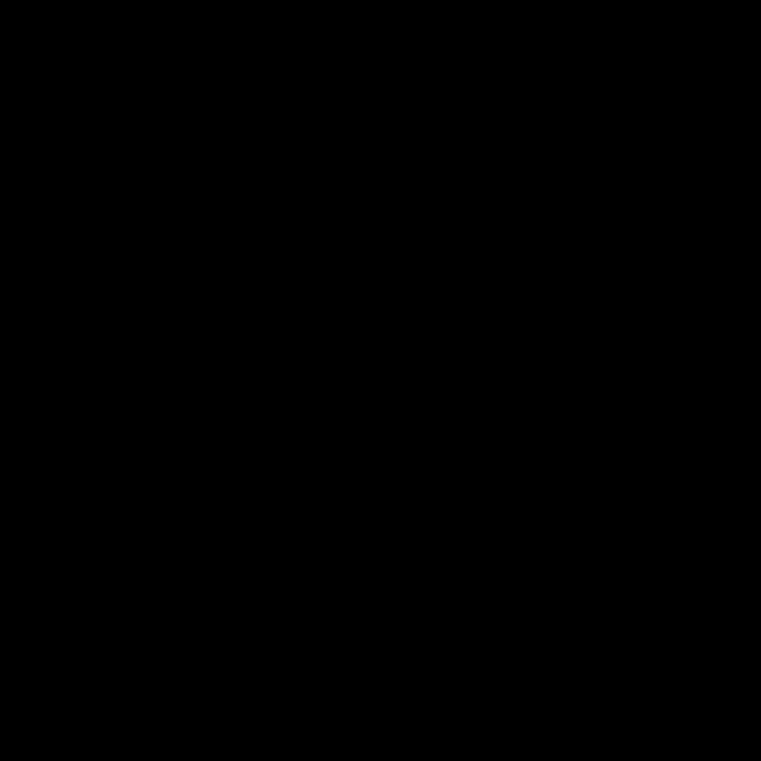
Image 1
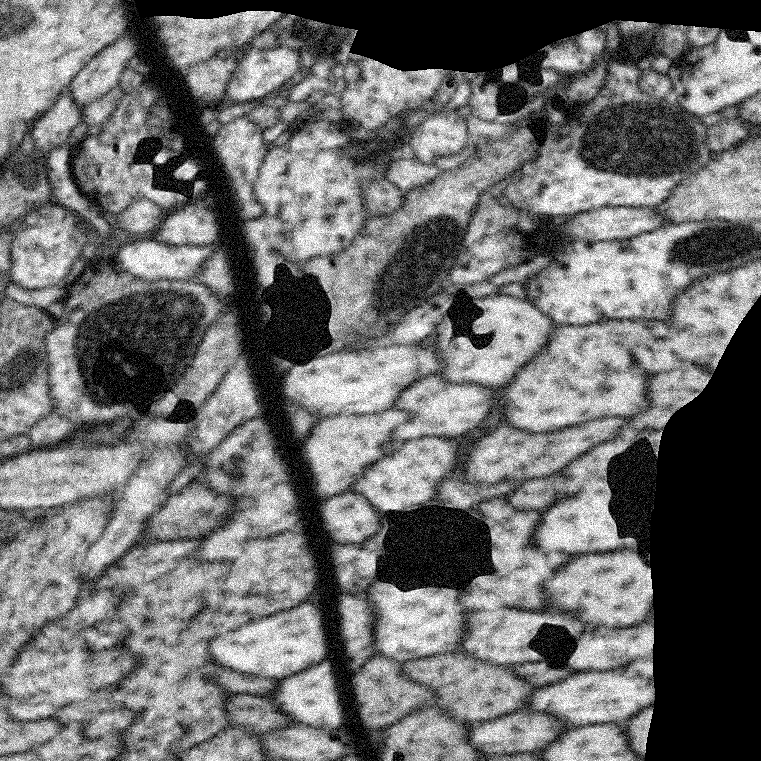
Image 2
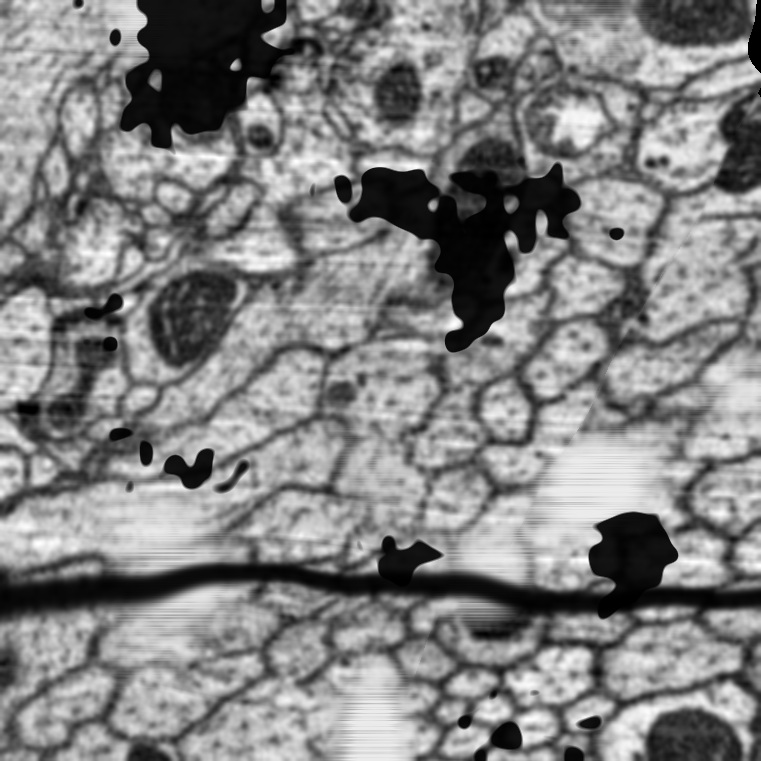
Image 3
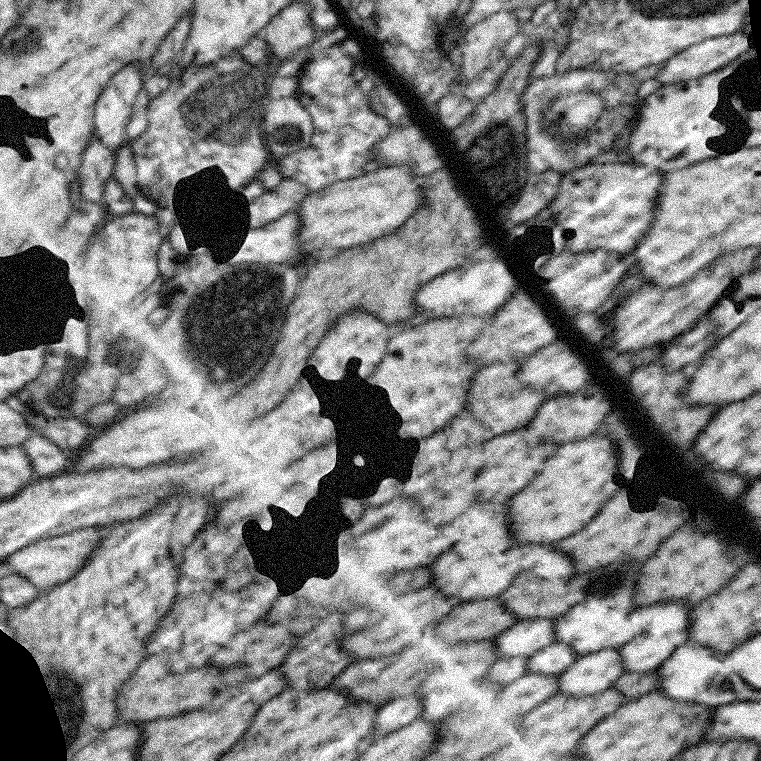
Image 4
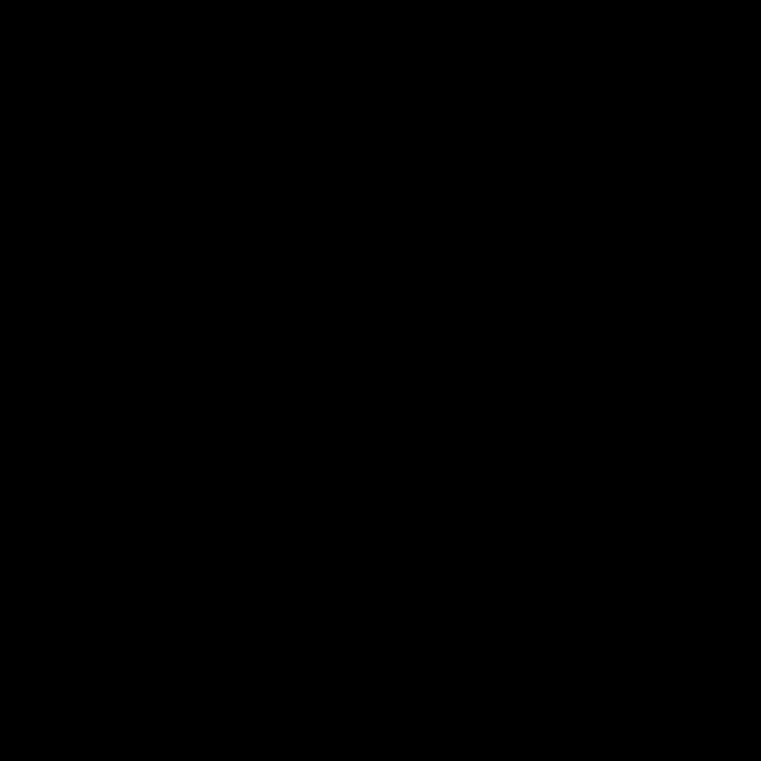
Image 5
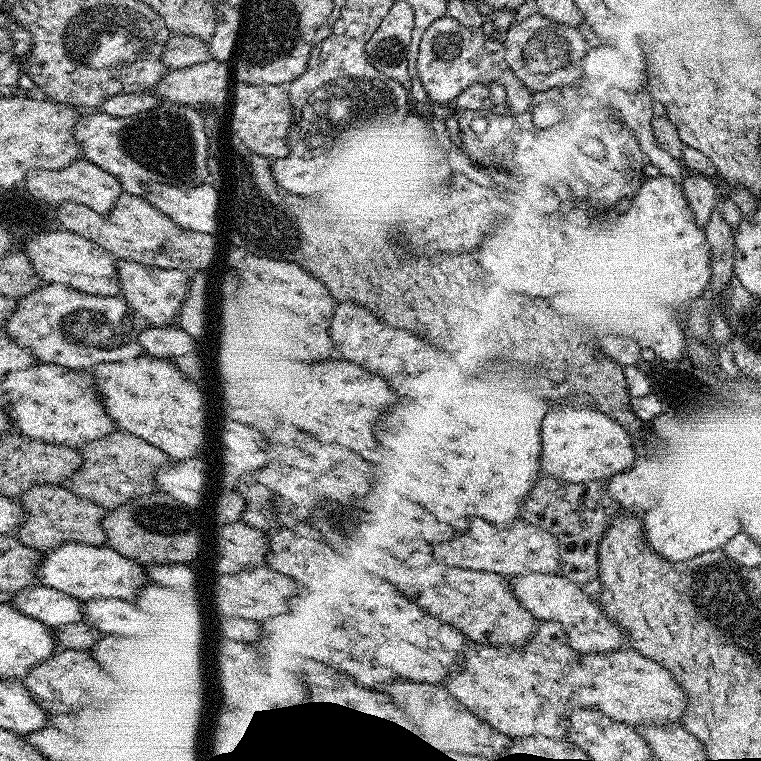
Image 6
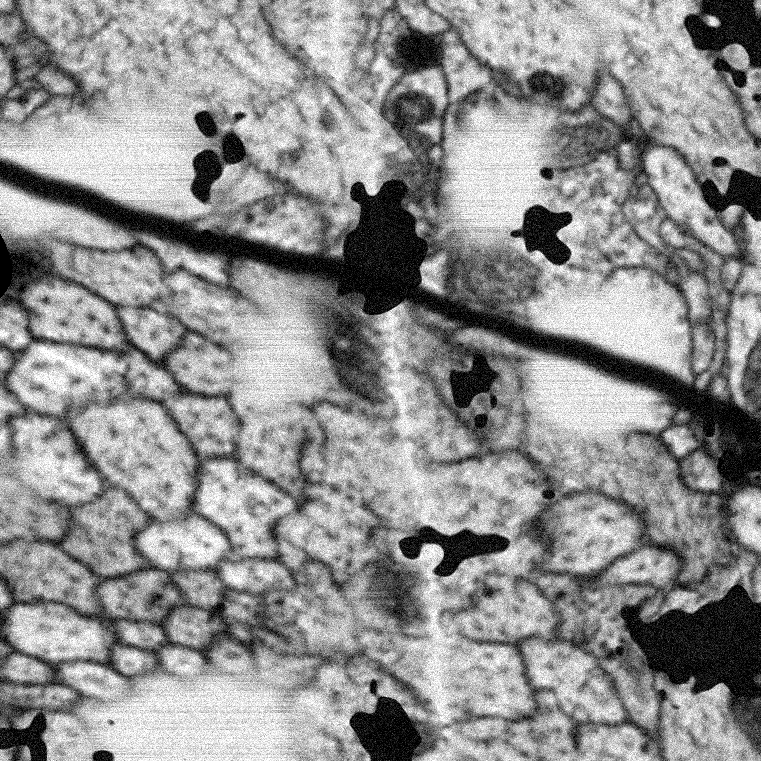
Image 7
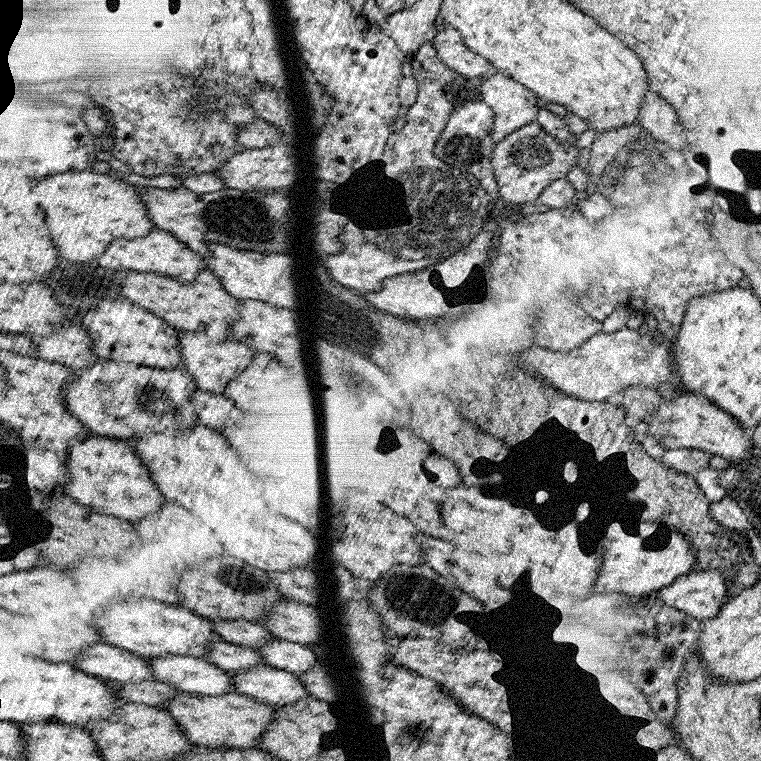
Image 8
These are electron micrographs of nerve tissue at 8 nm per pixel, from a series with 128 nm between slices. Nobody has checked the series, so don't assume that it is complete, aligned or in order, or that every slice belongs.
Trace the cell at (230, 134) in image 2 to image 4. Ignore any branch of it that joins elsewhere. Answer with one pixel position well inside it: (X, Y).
(344, 133)

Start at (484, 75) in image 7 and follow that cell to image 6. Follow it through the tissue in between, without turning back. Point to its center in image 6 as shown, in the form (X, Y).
(430, 1)

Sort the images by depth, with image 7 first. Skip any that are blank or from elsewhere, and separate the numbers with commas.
7, 8, 6, 3, 4, 2

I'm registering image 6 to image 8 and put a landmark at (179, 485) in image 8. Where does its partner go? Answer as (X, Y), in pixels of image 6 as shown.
(107, 406)

